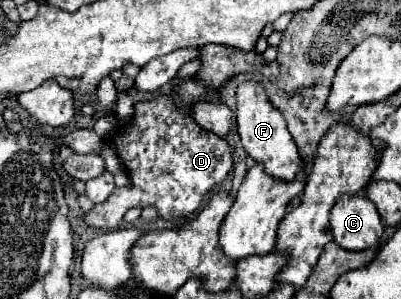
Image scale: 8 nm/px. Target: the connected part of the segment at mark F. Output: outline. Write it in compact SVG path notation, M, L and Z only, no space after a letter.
M249 79L237 87L237 109L235 109L235 123L239 139L245 147L245 151L259 163L265 165L265 173L277 179L291 181L297 177L297 173L303 169L303 161L299 157L297 145L291 139L291 133L287 131L287 123L283 115L271 105L263 85L255 79Z

